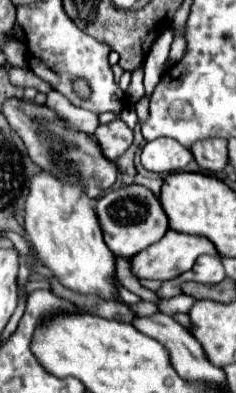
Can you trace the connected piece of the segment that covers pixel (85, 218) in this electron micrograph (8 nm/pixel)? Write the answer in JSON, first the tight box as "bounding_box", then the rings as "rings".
{"bounding_box":[25,172,119,300],"rings":[[[49,172],[35,174],[25,204],[25,230],[41,264],[47,266],[65,288],[103,300],[119,300],[115,256],[103,242],[91,198],[81,186],[61,182]]]}

